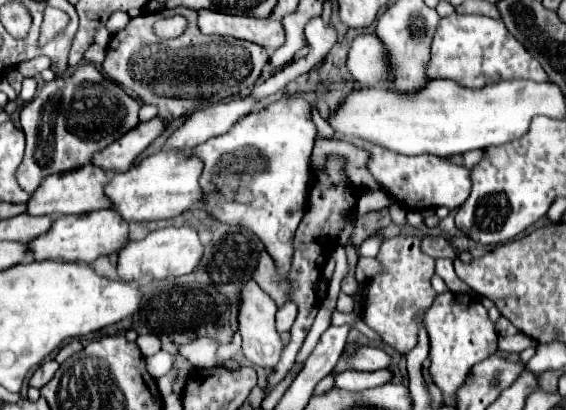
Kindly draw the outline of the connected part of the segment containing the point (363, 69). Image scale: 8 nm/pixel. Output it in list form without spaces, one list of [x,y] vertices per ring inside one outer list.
[[[361,34],[355,38],[347,60],[347,68],[355,80],[359,80],[363,86],[375,86],[381,82],[381,78],[385,80],[387,66],[383,62],[383,44],[375,34]]]

